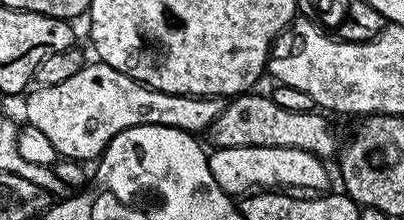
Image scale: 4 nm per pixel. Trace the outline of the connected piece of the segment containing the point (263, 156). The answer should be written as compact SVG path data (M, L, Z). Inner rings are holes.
M231 147L216 148L209 153L211 175L223 191L241 197L254 189L306 191L321 193L329 183L328 165L322 158L303 148L293 147Z

